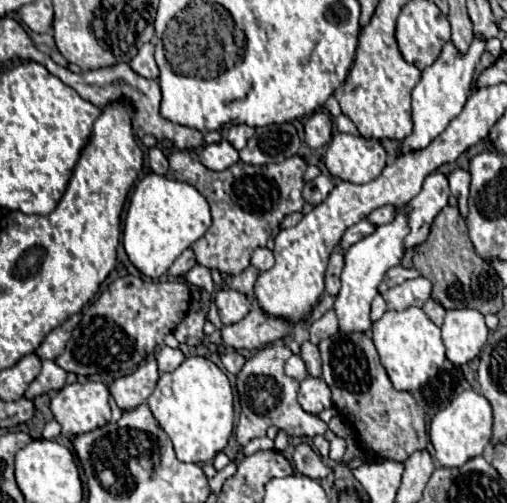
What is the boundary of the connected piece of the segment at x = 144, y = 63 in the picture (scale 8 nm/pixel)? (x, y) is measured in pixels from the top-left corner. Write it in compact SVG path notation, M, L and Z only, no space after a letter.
M145 43L139 49L137 57L133 57L133 61L129 65L143 77L149 77L149 79L159 77L159 69L157 69L157 63L155 63L155 57L153 57L153 45L151 43Z

